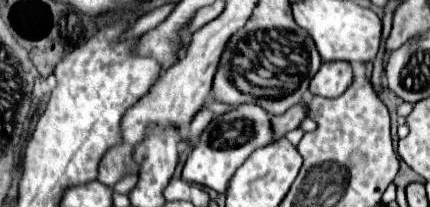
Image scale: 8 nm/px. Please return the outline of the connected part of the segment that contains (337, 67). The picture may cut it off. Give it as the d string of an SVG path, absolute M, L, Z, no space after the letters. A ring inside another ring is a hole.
M348 61L322 63L320 71L310 83L310 93L320 97L340 97L352 85L352 67Z

